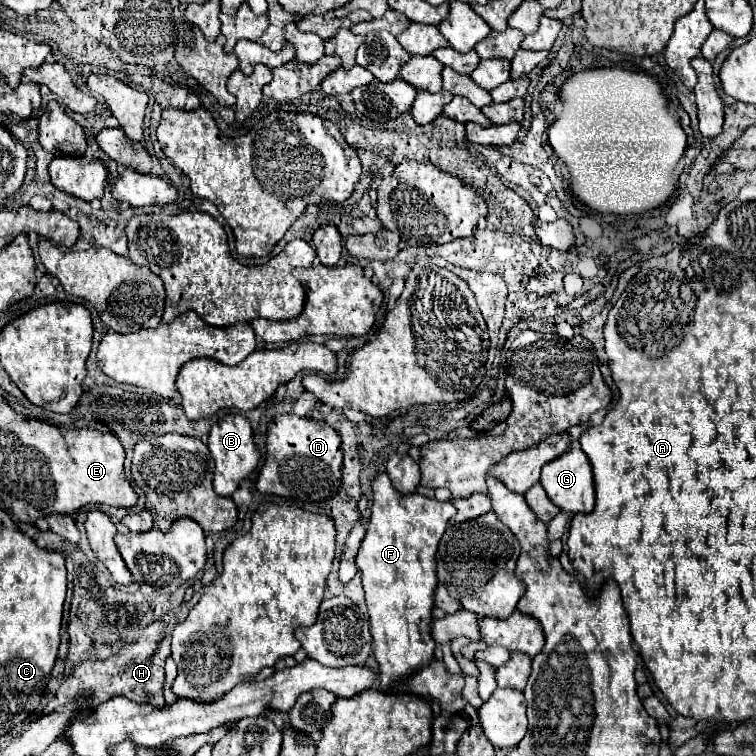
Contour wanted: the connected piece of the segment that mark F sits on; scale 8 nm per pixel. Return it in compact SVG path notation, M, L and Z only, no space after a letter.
M378 472L372 480L372 492L370 520L356 554L356 566L366 596L380 680L392 684L392 680L410 676L434 656L434 640L428 626L434 608L434 588L438 584L434 556L456 508L452 502L440 502L416 492L400 494L386 472Z

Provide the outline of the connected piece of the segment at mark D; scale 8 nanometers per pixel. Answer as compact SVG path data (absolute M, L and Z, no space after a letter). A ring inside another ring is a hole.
M280 414L268 424L266 456L256 478L256 488L262 494L282 494L294 500L326 500L340 484L340 460L340 436L326 422Z

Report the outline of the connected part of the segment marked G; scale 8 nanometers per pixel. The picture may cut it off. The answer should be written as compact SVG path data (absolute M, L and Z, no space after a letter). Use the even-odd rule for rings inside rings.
M570 446L564 454L560 454L558 458L550 460L548 464L544 464L542 468L542 478L540 478L548 498L564 512L592 512L594 510L594 482L592 482L592 468L590 462L586 458L586 454L580 448Z

